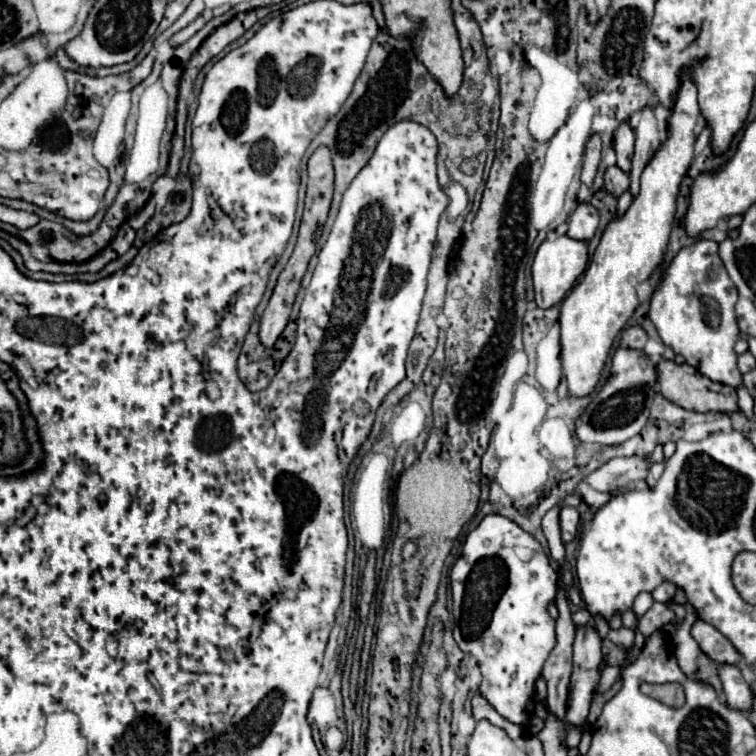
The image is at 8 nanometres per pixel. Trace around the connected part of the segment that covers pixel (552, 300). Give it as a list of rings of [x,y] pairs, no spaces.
[[[560,235],[556,239],[546,239],[534,257],[532,263],[532,279],[534,279],[534,293],[536,305],[540,309],[548,309],[564,299],[564,295],[576,285],[576,279],[584,273],[588,265],[588,245],[586,241],[572,239],[568,235]]]

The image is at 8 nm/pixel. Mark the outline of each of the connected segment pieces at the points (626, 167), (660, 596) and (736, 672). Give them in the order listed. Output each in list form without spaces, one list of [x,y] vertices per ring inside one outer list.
[[[620,123],[620,127],[616,129],[614,135],[614,149],[616,149],[616,157],[618,157],[618,167],[622,171],[630,171],[630,163],[632,163],[632,153],[634,153],[634,129],[628,123]]]
[[[664,581],[662,585],[658,585],[658,587],[652,591],[652,597],[654,597],[654,601],[664,603],[664,601],[672,599],[674,593],[676,593],[676,585],[674,585],[672,581]]]
[[[724,663],[718,669],[720,681],[722,681],[722,689],[726,693],[726,701],[732,709],[744,711],[748,713],[752,709],[752,701],[754,701],[754,693],[750,689],[750,685],[744,681],[740,669],[736,665]]]

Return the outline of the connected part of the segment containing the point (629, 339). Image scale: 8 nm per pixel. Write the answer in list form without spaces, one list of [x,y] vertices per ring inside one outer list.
[[[628,327],[622,333],[622,347],[626,349],[644,349],[646,341],[648,341],[648,335],[642,327]]]

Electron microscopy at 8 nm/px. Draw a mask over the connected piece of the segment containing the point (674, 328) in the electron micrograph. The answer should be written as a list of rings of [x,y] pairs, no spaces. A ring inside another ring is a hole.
[[[700,239],[684,247],[662,273],[648,317],[656,325],[664,345],[680,353],[688,365],[696,367],[712,381],[738,389],[742,385],[742,373],[738,371],[738,355],[734,351],[740,335],[734,315],[736,301],[738,293],[718,257],[718,243]]]

